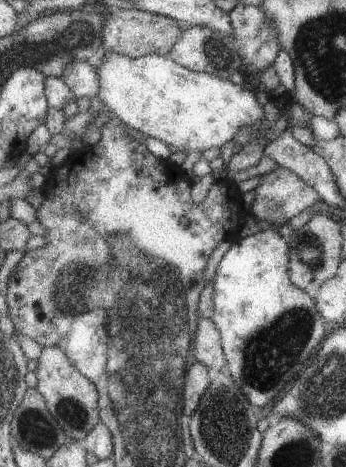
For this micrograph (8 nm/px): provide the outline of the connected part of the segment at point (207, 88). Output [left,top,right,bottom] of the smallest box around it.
[96,52,268,154]

